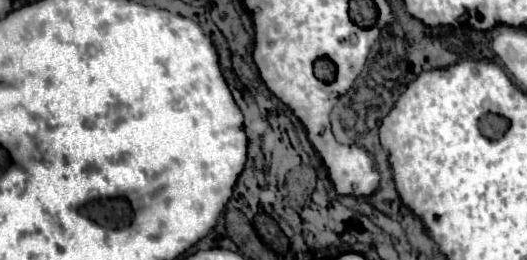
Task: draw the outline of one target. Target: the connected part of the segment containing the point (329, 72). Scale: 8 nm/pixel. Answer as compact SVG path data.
M319 58L319 60L315 60L315 76L317 76L321 82L333 82L333 78L335 78L335 66L331 64L329 58Z

